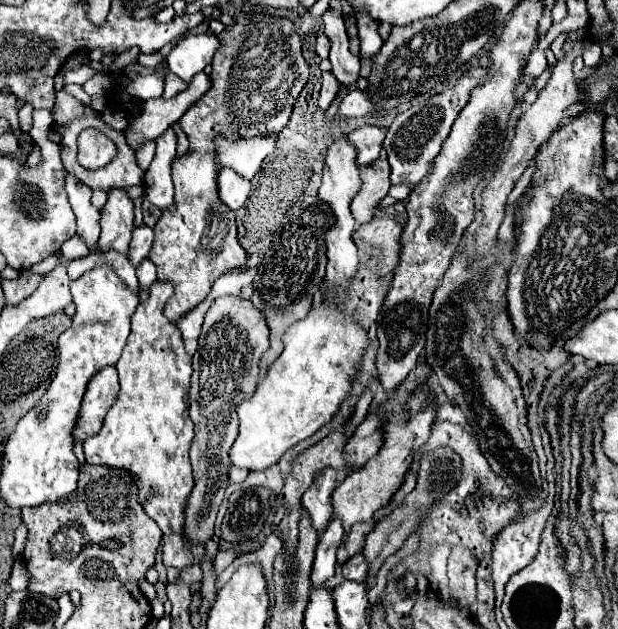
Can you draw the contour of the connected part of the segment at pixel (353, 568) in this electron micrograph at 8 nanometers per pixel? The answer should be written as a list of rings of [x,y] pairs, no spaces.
[[[361,553],[359,555],[353,555],[349,561],[345,561],[345,565],[341,565],[341,575],[343,575],[343,579],[361,583],[363,577],[367,575],[365,557],[361,557]]]

